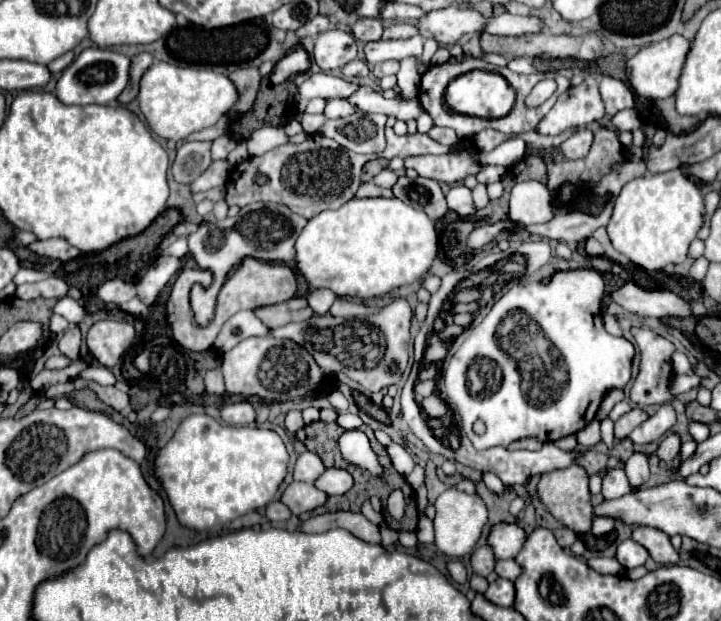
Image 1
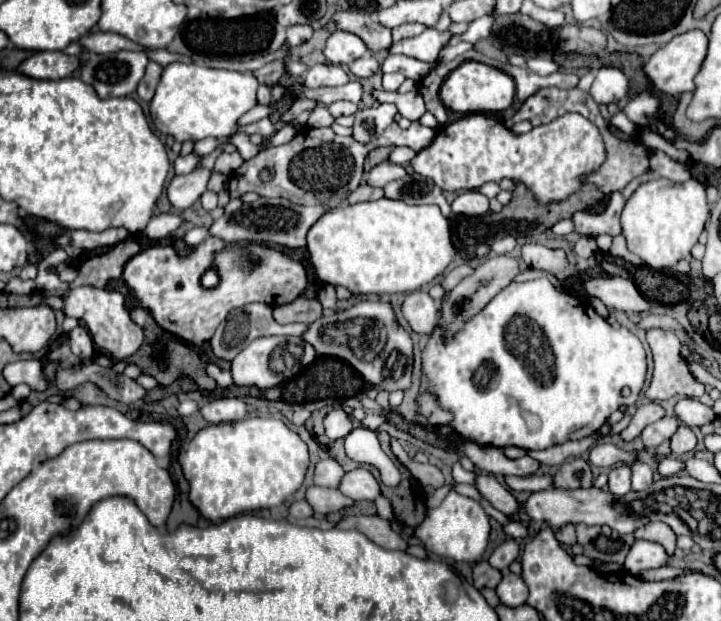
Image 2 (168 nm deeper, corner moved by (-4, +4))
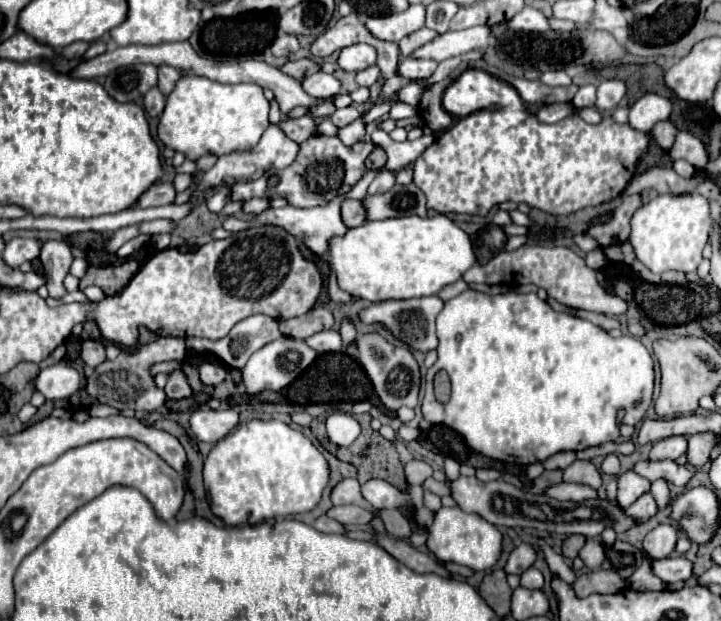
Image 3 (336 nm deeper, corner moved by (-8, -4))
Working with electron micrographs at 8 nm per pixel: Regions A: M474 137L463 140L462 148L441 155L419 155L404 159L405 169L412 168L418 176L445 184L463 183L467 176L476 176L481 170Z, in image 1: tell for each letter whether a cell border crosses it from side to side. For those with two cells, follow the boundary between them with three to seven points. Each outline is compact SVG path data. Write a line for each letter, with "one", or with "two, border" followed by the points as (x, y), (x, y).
A: one

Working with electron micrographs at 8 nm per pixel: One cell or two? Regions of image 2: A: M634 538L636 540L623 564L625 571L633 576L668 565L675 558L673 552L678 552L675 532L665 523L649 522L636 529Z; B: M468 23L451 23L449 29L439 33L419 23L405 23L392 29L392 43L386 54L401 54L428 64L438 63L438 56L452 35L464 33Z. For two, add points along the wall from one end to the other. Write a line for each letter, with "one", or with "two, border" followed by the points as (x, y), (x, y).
A: two, border (636, 539), (642, 538), (655, 541), (671, 559)
B: two, border (426, 28), (416, 35), (392, 41)

